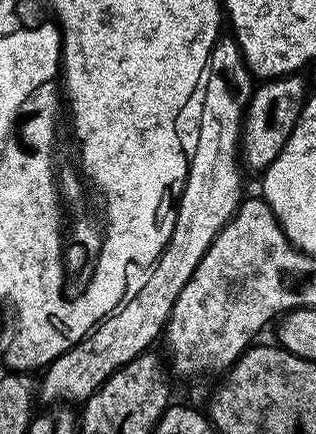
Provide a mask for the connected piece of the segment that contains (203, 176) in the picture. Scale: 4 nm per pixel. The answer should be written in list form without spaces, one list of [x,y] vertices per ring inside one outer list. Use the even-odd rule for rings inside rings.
[[[223,36],[215,43],[207,61],[205,81],[201,86],[203,107],[199,110],[199,135],[195,138],[195,151],[189,154],[187,180],[182,183],[181,193],[177,199],[173,236],[169,236],[169,244],[161,252],[154,266],[146,271],[147,279],[139,286],[135,295],[128,297],[114,314],[103,319],[86,338],[82,338],[77,346],[67,350],[60,358],[54,358],[50,366],[42,371],[43,383],[38,383],[37,394],[47,401],[47,404],[79,404],[91,397],[96,390],[103,387],[109,376],[117,372],[129,360],[148,353],[155,341],[160,341],[166,331],[167,321],[173,312],[173,304],[177,304],[177,296],[181,296],[181,288],[189,284],[189,276],[193,276],[197,264],[201,264],[201,256],[209,252],[209,244],[225,228],[228,220],[234,216],[244,197],[243,174],[241,169],[241,135],[243,132],[243,115],[246,111],[253,89],[253,75],[247,68],[241,48],[234,37]]]

